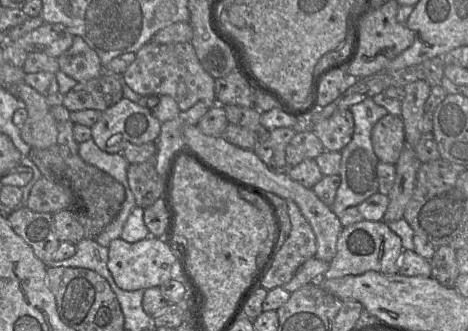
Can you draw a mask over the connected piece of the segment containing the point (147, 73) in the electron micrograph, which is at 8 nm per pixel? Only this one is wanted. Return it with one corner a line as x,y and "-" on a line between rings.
150,41
146,43
135,53
134,61
121,77
126,85
138,95
169,96
175,100
181,111
190,109
198,102
204,102
209,108
218,104
215,96
215,79
203,69
190,42
158,44

